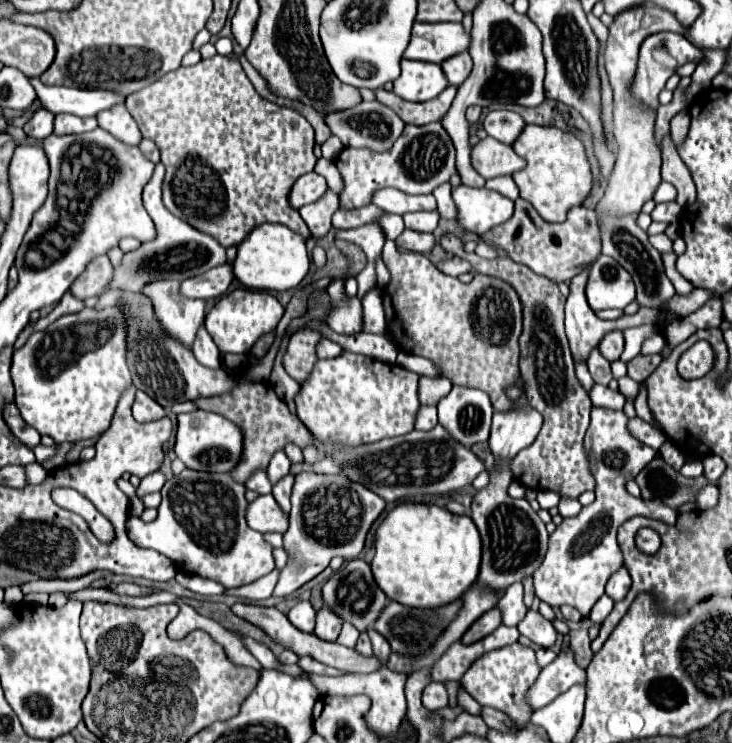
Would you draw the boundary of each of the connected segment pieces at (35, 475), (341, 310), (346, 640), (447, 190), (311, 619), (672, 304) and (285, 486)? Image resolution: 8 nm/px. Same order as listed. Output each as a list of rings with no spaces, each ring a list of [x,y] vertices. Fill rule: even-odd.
[[[37,462],[29,464],[27,466],[27,472],[29,472],[29,484],[41,484],[49,476],[47,470],[41,464],[37,464]]]
[[[333,278],[327,286],[327,292],[331,294],[333,308],[329,312],[327,324],[337,334],[355,336],[363,332],[363,308],[357,297],[349,298],[344,293],[345,280]]]
[[[345,622],[345,624],[343,624],[343,630],[341,630],[339,638],[337,638],[337,642],[343,644],[343,646],[347,646],[347,648],[355,648],[357,638],[359,638],[359,630],[353,628],[349,622]]]
[[[443,184],[441,190],[435,190],[433,196],[437,198],[439,206],[455,206],[453,198],[451,198],[451,184]]]
[[[307,600],[297,602],[297,604],[289,610],[287,618],[291,620],[293,626],[297,626],[297,628],[303,630],[303,632],[313,632],[313,628],[315,628],[315,610],[313,610],[311,602],[307,602]]]
[[[695,288],[687,296],[675,294],[673,300],[669,300],[669,310],[677,312],[679,316],[689,316],[689,314],[702,307],[710,299],[710,296],[711,292],[709,290],[701,290],[701,288]]]
[[[287,474],[287,476],[283,476],[283,478],[273,486],[273,496],[275,496],[275,500],[281,504],[281,508],[283,508],[285,512],[289,512],[289,508],[291,508],[289,496],[291,496],[293,480],[295,480],[295,476],[293,476],[293,474]]]

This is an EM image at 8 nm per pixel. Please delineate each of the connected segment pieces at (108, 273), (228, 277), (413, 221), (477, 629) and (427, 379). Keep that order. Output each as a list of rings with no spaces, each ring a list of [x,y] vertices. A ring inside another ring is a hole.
[[[99,256],[89,268],[73,282],[71,292],[77,298],[90,298],[101,294],[113,278],[113,266],[107,256]],[[88,296],[88,297],[87,297]]]
[[[223,264],[223,266],[211,268],[209,272],[203,272],[201,276],[183,280],[179,294],[185,298],[193,298],[193,300],[195,298],[203,298],[203,300],[217,298],[227,292],[231,280],[233,280],[233,272],[231,272],[229,264]]]
[[[407,212],[403,214],[403,222],[409,230],[415,232],[433,232],[439,222],[437,212]]]
[[[491,608],[489,612],[485,612],[467,632],[465,636],[461,638],[463,644],[473,644],[481,638],[485,638],[487,634],[491,634],[495,628],[499,628],[503,622],[501,622],[501,610],[499,608]]]
[[[419,376],[419,400],[421,404],[437,404],[439,398],[449,394],[451,380],[447,376]]]

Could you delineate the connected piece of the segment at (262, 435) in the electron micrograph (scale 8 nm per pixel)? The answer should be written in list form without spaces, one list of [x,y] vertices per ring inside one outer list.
[[[265,382],[239,384],[237,388],[233,388],[233,392],[227,392],[225,396],[213,396],[213,398],[195,400],[195,402],[197,402],[199,408],[217,412],[217,414],[225,416],[227,420],[239,424],[241,430],[245,432],[243,462],[231,472],[231,476],[237,476],[237,480],[241,480],[241,482],[245,482],[257,468],[265,468],[269,464],[271,456],[277,450],[281,450],[287,442],[293,442],[299,448],[305,448],[305,446],[313,444],[311,432],[301,424],[301,420],[297,416],[293,416],[289,412],[287,404],[281,398],[277,398],[271,384],[265,384]]]

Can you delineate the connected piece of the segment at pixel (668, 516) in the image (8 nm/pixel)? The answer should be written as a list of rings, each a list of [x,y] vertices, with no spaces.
[[[593,408],[591,410],[591,426],[587,430],[587,446],[589,446],[589,470],[597,482],[595,486],[595,502],[585,506],[577,516],[565,518],[557,530],[549,536],[549,550],[535,578],[535,594],[547,602],[549,606],[575,606],[583,616],[589,616],[593,604],[603,596],[605,584],[609,576],[623,566],[621,550],[617,544],[617,528],[633,516],[649,516],[663,520],[665,524],[675,524],[677,512],[669,506],[661,504],[659,498],[643,501],[633,498],[625,490],[625,482],[635,478],[657,454],[653,448],[641,444],[631,436],[627,428],[629,418],[623,410],[609,408]]]

